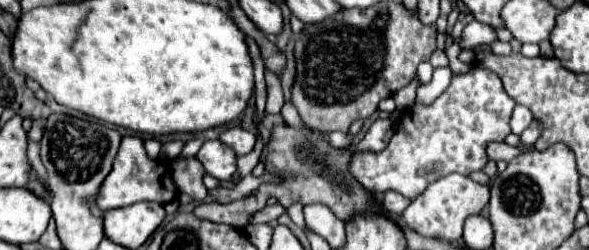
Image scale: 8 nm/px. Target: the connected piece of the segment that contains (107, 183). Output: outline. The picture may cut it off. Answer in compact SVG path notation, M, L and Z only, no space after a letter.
M126 136L122 138L118 156L114 160L112 172L106 176L102 182L102 188L98 192L98 208L114 210L122 206L130 206L134 202L158 202L158 204L168 204L176 198L178 188L170 176L170 166L162 162L152 162L144 150L144 140L138 136Z

